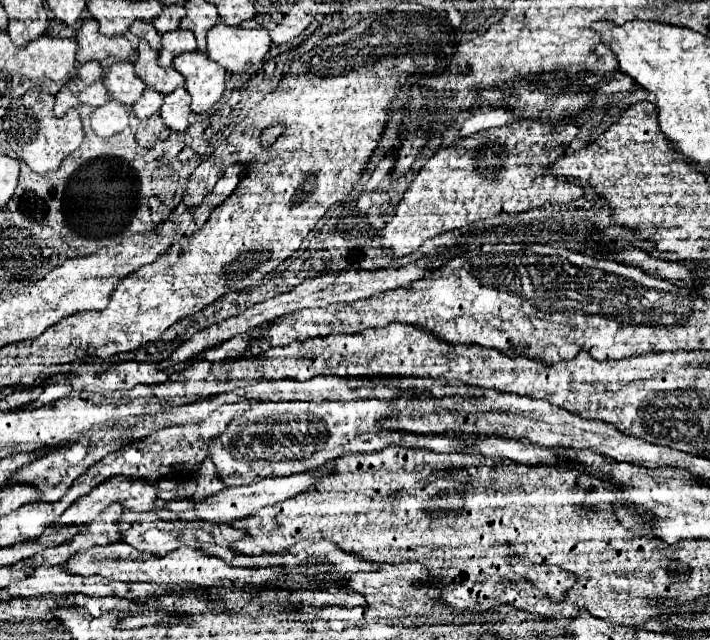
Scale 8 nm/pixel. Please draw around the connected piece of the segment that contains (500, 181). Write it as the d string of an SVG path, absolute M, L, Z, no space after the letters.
M526 119L474 133L440 149L420 169L390 223L382 229L384 243L392 247L396 257L404 257L414 253L426 239L470 227L498 213L522 213L548 203L566 205L580 199L584 195L582 187L562 183L556 175L546 173L568 151L576 135L578 127L572 123L542 125Z

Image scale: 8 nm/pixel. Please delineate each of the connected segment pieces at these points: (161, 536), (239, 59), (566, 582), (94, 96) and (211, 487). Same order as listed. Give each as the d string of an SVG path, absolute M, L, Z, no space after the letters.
M124 511L118 517L118 531L120 531L120 539L132 547L136 547L138 551L150 551L154 555L166 555L168 551L180 547L180 545L193 545L195 543L210 543L223 547L228 547L234 541L240 541L246 537L244 531L230 527L225 523L208 523L205 521L163 521L154 513L132 513L132 511Z
M220 23L210 29L206 41L208 57L230 73L248 73L260 67L270 49L268 31L262 27L242 29Z
M528 563L528 571L524 573L524 579L530 581L534 587L542 589L542 593L546 593L546 597L550 597L554 603L564 601L568 589L578 581L574 573L562 571L560 567L534 565L534 563Z
M96 81L96 83L90 85L88 89L84 89L84 91L78 95L78 99L80 99L80 103L84 103L84 105L100 107L100 105L104 105L110 97L108 97L102 81Z
M198 477L198 491L194 493L194 497L192 497L192 499L202 501L204 497L208 497L208 495L212 495L212 493L216 493L216 491L220 491L220 489L224 489L224 487L226 487L226 485L218 485L218 483L220 483L218 479L208 481L208 479L204 479L204 477Z

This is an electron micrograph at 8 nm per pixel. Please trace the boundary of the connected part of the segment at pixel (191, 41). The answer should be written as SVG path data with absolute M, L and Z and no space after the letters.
M174 29L170 33L162 35L162 49L158 51L158 65L172 67L172 61L176 55L196 51L196 39L194 33L184 29Z

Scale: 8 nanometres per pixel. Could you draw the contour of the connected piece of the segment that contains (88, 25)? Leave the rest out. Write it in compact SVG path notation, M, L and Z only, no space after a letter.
M94 19L82 21L74 41L78 43L76 59L80 63L100 61L100 65L104 69L108 69L112 63L132 61L136 57L136 51L132 49L128 39L124 39L124 37L106 37L102 33L98 33L98 23Z

